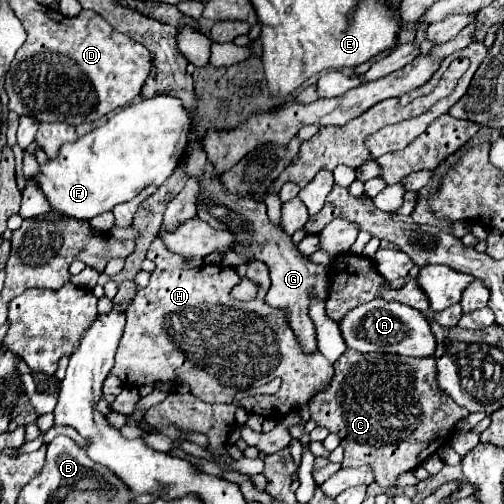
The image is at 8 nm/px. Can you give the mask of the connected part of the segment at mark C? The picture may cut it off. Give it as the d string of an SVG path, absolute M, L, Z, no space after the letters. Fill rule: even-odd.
M346 350L340 360L334 362L332 384L310 400L312 420L318 426L328 428L340 436L344 446L342 468L370 466L374 480L384 488L394 488L400 474L410 472L424 464L440 446L450 440L454 426L468 416L468 410L460 408L440 386L436 384L436 362L434 358L412 358L396 354L362 354Z

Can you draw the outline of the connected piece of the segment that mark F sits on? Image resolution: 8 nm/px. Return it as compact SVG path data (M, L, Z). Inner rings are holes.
M162 94L140 100L118 110L104 126L72 144L64 144L56 160L46 160L30 180L40 186L52 210L76 220L90 220L116 204L132 200L146 186L164 184L180 162L190 122L178 98Z

